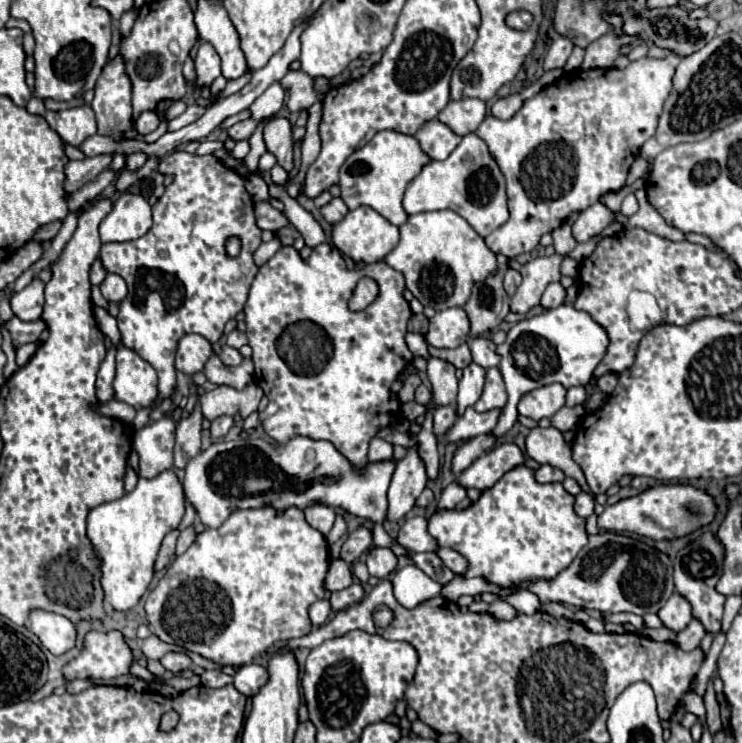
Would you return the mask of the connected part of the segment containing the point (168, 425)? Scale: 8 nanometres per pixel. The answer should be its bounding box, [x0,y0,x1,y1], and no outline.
[134,416,176,478]

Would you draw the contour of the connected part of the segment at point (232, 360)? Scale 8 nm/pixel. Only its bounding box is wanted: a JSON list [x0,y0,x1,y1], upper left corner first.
[220,346,242,366]

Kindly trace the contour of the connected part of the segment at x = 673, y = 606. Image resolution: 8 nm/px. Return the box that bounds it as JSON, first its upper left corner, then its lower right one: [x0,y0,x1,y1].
[658,592,692,632]

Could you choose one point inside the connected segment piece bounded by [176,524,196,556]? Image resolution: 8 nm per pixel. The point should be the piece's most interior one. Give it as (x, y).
(187, 536)

